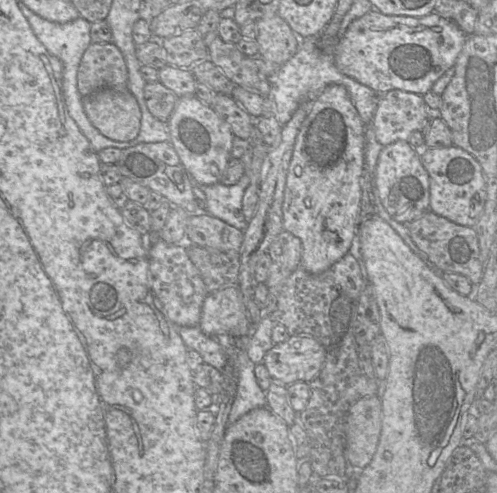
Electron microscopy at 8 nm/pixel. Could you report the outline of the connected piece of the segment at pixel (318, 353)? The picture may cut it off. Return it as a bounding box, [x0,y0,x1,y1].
[263,334,326,386]

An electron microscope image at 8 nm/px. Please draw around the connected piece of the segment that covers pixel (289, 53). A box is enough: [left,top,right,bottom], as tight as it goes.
[256,14,300,67]

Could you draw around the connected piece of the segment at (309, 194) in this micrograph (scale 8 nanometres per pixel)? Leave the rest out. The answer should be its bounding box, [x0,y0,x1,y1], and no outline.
[283,84,365,274]

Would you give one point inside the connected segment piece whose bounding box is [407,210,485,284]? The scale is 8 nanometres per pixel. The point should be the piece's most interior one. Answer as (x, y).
(454, 248)

